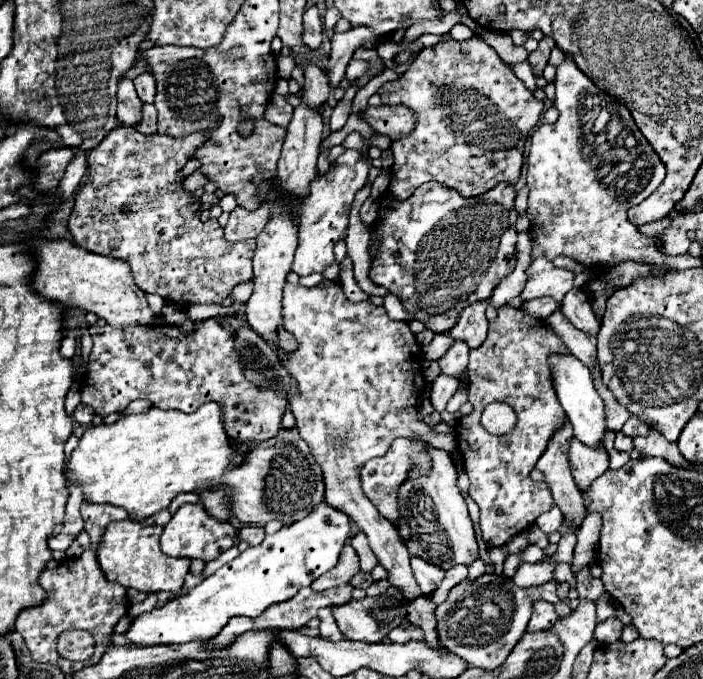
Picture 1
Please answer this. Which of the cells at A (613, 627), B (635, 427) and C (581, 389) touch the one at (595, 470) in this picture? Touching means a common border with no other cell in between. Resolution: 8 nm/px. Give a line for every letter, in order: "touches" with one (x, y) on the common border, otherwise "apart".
A: apart
B: apart
C: touches (586, 443)

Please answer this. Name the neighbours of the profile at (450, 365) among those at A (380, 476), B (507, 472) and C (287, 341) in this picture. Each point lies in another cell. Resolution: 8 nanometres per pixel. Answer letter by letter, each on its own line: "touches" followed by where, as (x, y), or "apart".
A: apart
B: touches (467, 359)
C: apart

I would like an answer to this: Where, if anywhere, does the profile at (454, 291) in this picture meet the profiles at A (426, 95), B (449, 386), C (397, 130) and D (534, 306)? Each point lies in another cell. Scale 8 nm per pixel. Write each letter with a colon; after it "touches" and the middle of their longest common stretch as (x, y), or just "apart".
A: touches (449, 188)
B: apart
C: apart
D: apart

